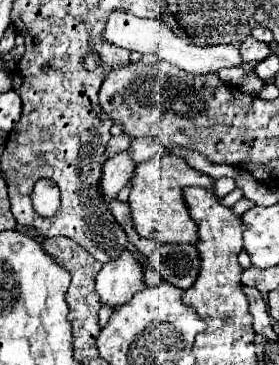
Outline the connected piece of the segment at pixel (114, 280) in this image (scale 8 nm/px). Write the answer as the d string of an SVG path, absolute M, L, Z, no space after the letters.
M122 251L118 259L106 263L96 277L96 293L102 305L118 309L126 305L144 287L140 267L130 251Z

